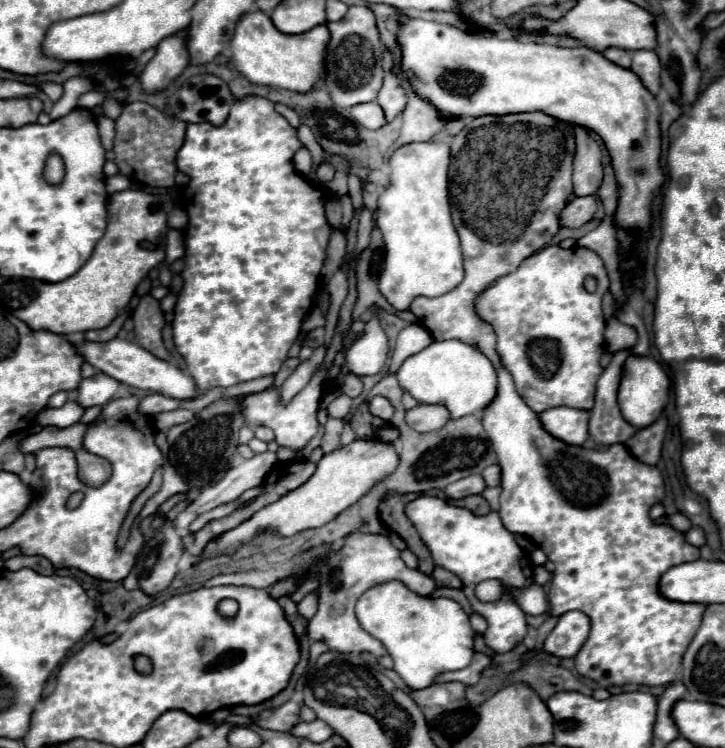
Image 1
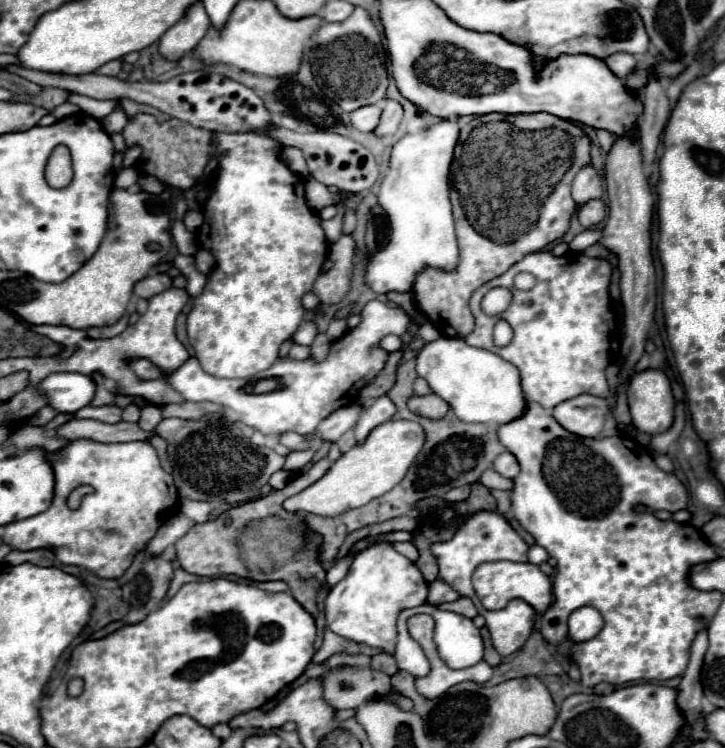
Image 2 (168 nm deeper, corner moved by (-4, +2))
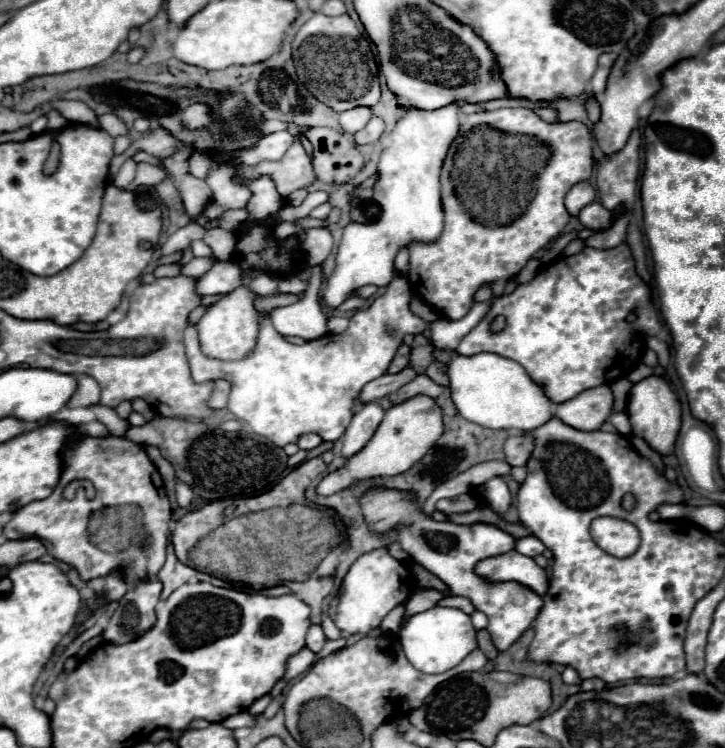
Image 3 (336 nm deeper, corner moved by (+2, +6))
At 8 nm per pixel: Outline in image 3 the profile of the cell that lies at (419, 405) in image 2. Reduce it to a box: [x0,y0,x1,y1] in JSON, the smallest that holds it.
[396,375,442,401]

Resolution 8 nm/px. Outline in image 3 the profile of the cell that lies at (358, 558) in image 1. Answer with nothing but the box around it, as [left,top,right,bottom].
[334,549,416,635]

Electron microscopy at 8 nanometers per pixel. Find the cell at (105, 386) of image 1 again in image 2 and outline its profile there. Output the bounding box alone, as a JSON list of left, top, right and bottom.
[40,373,96,413]

